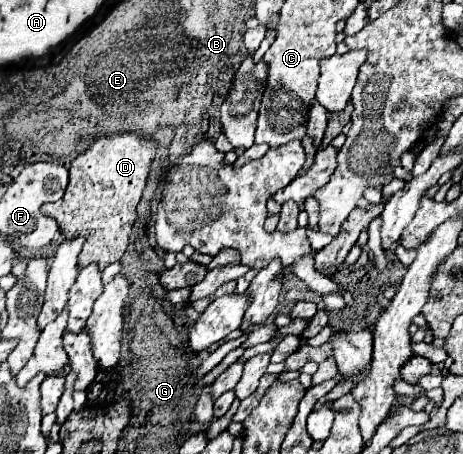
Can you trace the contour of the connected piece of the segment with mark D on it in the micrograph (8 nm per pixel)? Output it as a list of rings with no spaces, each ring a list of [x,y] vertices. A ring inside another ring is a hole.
[[[131,132],[95,136],[89,148],[75,158],[75,190],[65,190],[59,202],[43,206],[43,214],[59,222],[65,238],[85,236],[85,246],[79,254],[81,268],[97,262],[103,270],[107,264],[121,260],[137,220],[137,204],[111,202],[111,198],[141,198],[155,150],[157,142],[153,138],[139,138]]]

